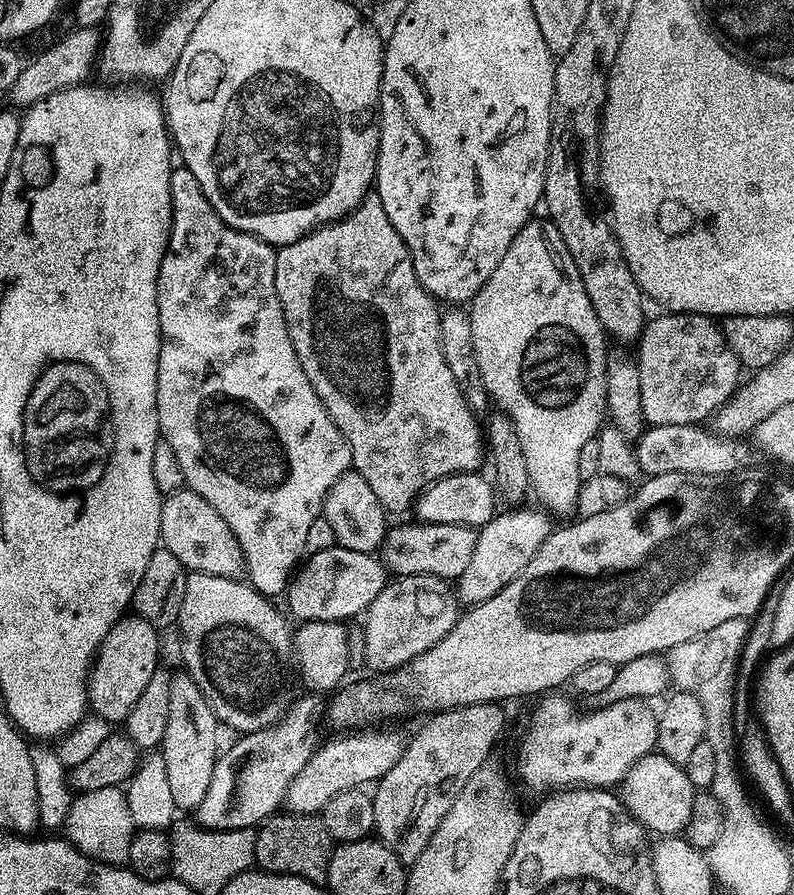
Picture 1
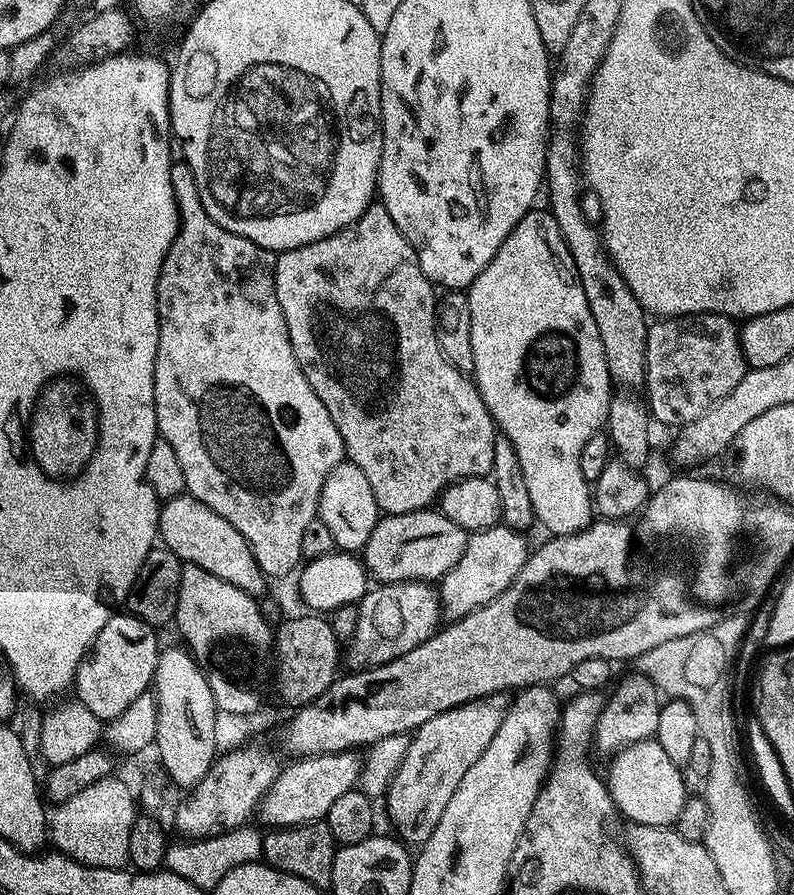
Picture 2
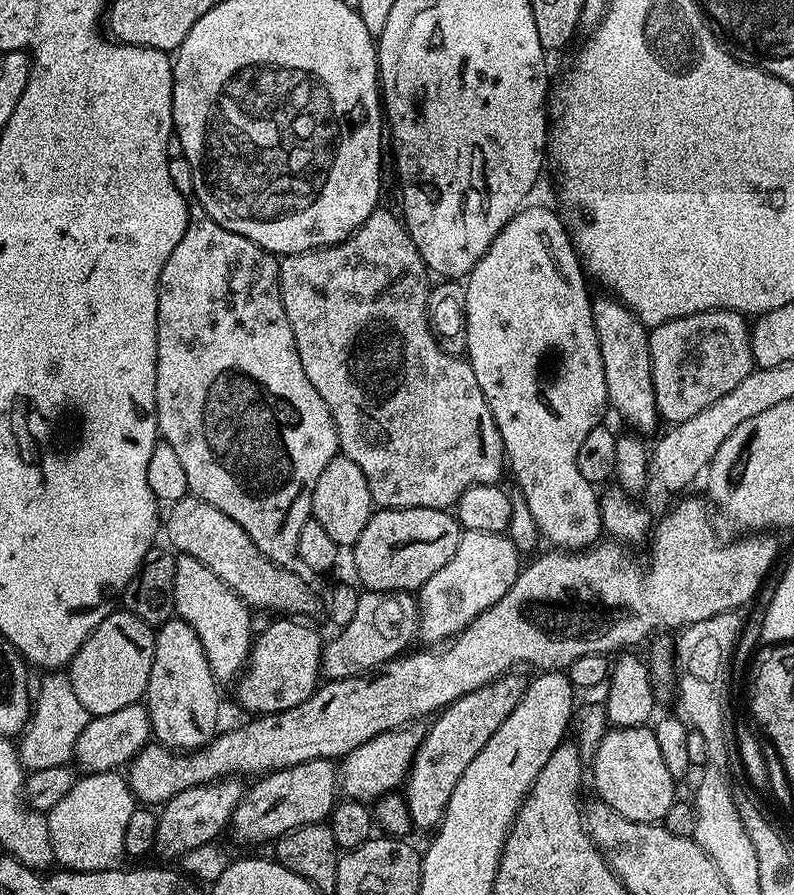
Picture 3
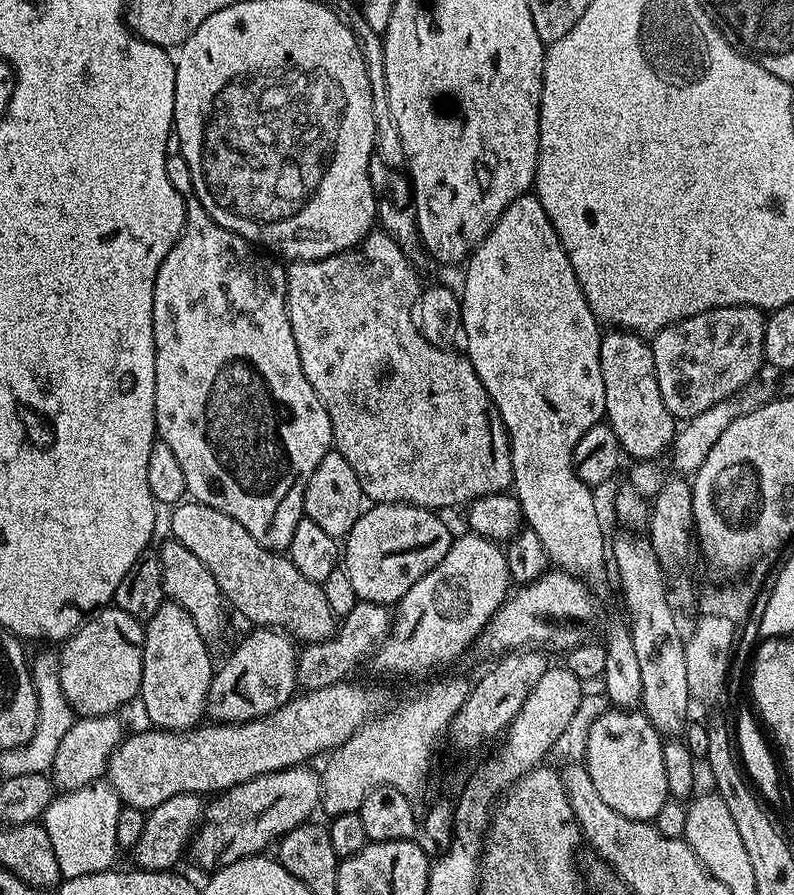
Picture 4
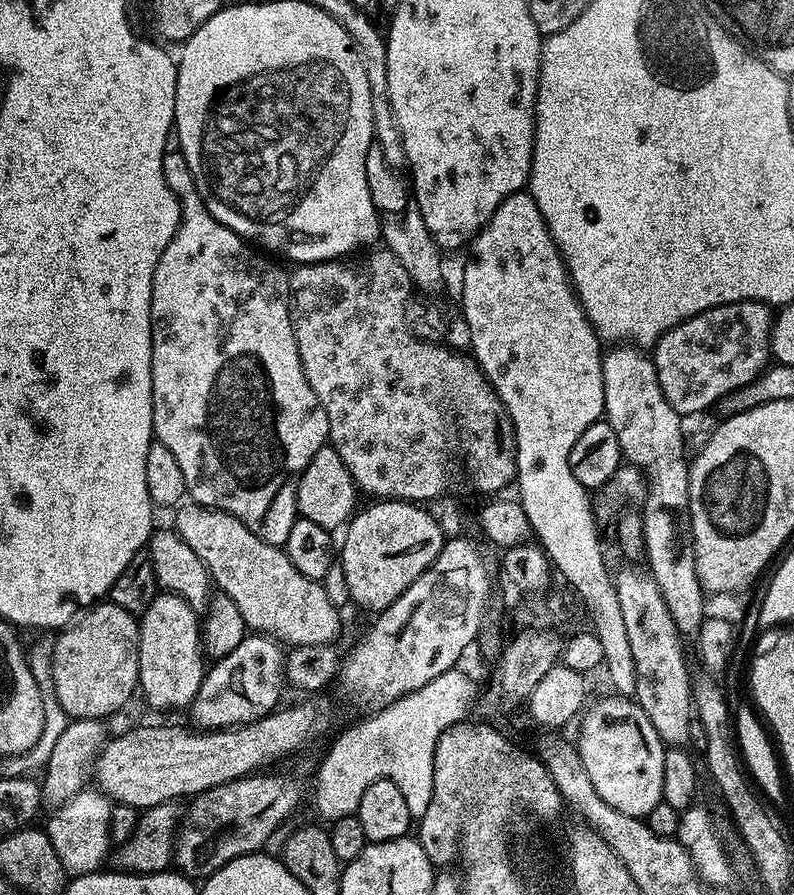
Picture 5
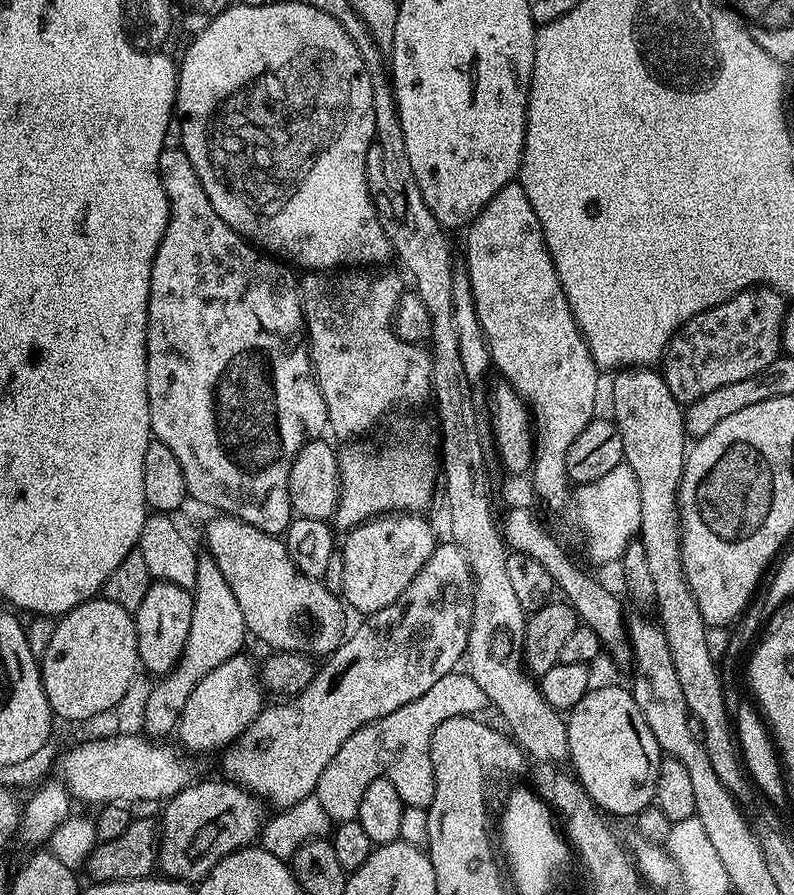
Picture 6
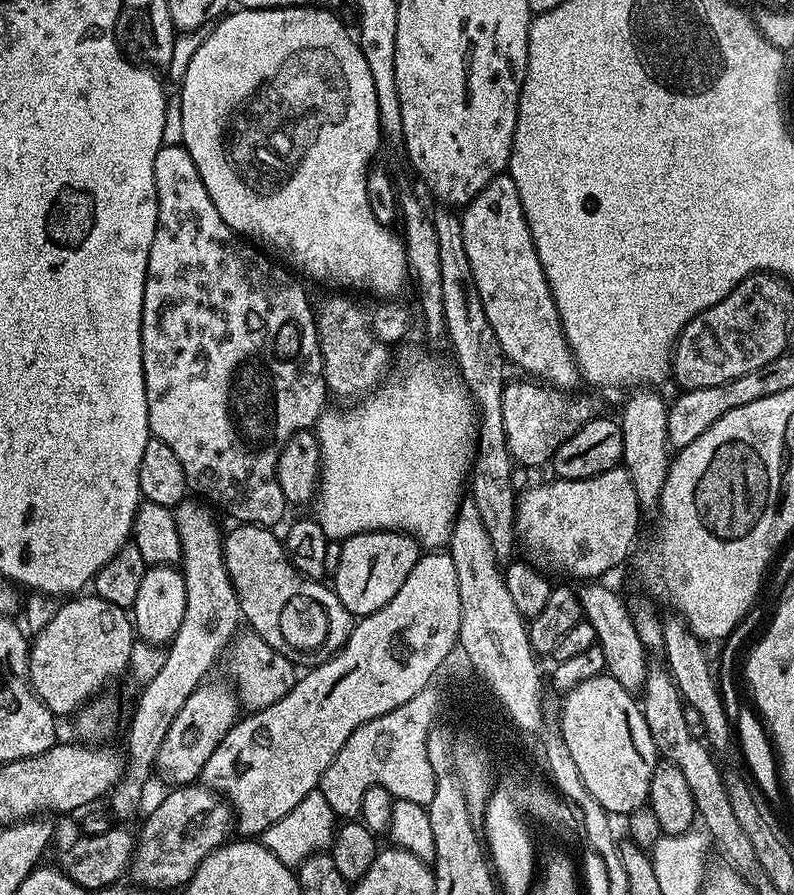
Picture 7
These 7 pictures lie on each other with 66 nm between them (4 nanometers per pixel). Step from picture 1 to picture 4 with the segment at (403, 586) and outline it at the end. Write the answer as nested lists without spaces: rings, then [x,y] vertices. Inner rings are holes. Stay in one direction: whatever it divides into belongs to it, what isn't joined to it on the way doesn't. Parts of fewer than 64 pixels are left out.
[[[357,602],[348,616],[343,617],[338,631],[331,640],[319,640],[313,644],[305,643],[296,658],[296,679],[304,690],[325,688],[331,684],[347,681],[348,676],[364,659],[373,655],[374,649],[390,631],[390,612],[383,604]]]

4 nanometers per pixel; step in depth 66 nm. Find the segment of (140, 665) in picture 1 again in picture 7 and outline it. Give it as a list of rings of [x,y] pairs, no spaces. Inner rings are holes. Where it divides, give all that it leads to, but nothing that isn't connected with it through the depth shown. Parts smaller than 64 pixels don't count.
[[[95,594],[65,599],[57,607],[54,618],[31,637],[28,649],[30,686],[53,716],[68,716],[75,708],[83,709],[89,701],[99,697],[115,676],[125,675],[133,641],[134,625],[125,609]]]

